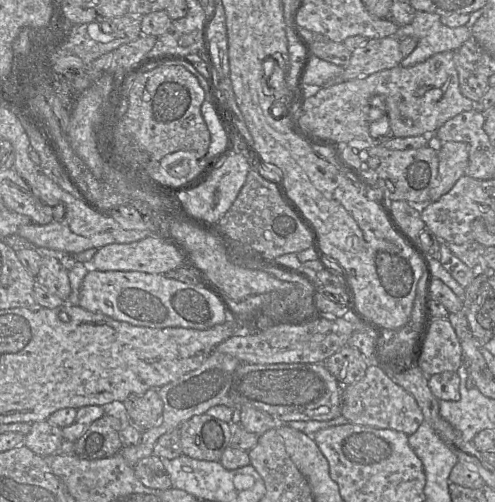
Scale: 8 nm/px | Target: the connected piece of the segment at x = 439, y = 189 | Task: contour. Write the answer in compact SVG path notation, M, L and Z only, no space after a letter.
M445 142L437 150L438 175L436 186L430 191L430 202L437 201L449 192L458 179L465 175L468 166L469 149L464 142Z

